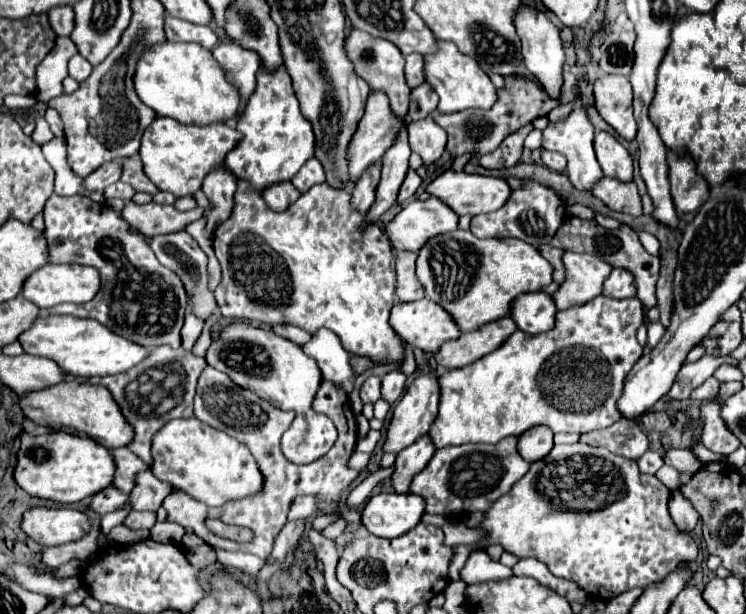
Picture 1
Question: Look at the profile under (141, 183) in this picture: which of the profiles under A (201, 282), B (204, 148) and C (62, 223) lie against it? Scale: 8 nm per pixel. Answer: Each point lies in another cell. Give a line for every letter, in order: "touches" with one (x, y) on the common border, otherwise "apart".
A: apart
B: touches (145, 173)
C: apart

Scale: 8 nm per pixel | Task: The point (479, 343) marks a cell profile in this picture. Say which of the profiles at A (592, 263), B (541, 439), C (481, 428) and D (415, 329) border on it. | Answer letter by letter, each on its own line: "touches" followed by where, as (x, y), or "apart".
A: apart
B: apart
C: touches (484, 355)
D: touches (448, 341)

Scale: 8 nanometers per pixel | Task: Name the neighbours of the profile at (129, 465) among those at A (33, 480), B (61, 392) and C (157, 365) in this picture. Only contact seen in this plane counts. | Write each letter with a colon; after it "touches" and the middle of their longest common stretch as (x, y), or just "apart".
A: touches (115, 466)
B: touches (119, 447)
C: touches (138, 455)

